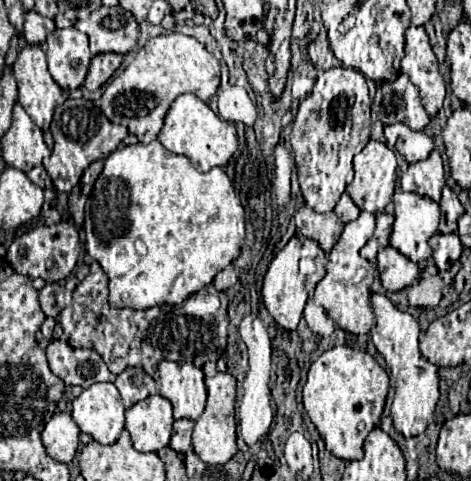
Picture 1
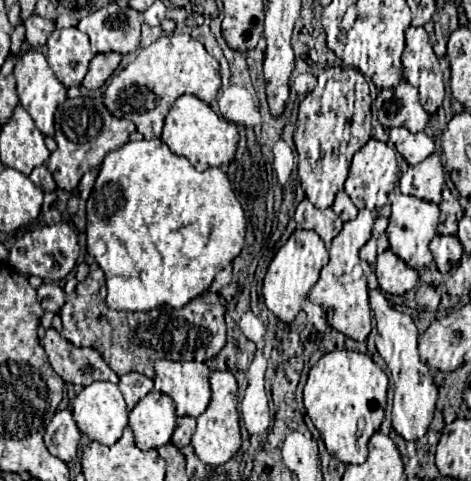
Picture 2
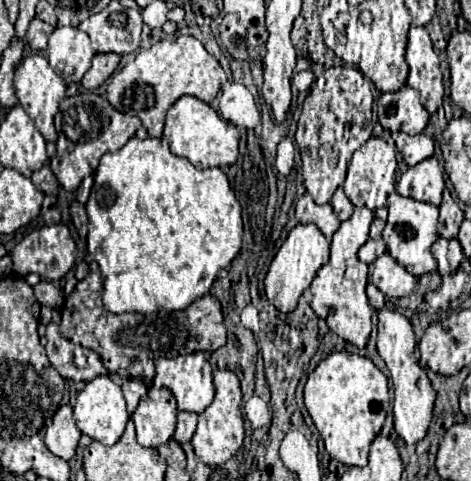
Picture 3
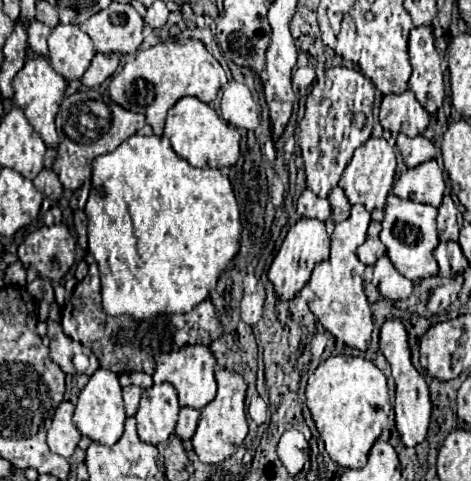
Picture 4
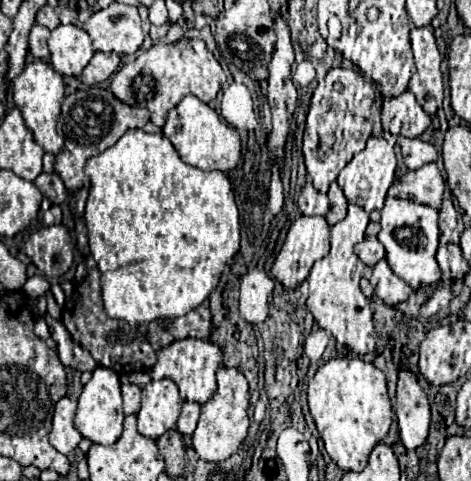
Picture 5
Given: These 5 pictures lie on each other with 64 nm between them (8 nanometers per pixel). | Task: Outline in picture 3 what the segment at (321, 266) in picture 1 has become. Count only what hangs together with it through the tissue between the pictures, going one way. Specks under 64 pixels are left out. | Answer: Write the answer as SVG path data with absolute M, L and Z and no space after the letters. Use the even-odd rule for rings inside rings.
M298 224L296 228L290 230L286 242L278 250L278 254L274 256L274 260L268 268L266 280L264 280L266 298L278 312L288 314L298 306L302 292L312 284L318 268L328 262L328 250L330 250L328 240L324 238L324 234L314 224L306 224L306 226Z

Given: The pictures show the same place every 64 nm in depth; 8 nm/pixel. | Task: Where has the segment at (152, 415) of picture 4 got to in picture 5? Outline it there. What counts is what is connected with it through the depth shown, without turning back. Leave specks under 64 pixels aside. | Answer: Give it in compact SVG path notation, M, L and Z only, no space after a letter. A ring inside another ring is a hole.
M152 380L142 388L142 408L138 412L138 432L144 438L158 440L176 428L182 400L172 380Z

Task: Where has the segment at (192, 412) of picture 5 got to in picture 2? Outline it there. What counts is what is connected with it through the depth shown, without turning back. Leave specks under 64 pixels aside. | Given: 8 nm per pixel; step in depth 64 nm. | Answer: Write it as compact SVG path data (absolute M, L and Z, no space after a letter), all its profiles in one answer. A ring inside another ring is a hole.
M190 416L178 418L176 420L176 430L172 434L172 444L176 444L176 448L188 446L194 428L196 428L196 418L190 418Z

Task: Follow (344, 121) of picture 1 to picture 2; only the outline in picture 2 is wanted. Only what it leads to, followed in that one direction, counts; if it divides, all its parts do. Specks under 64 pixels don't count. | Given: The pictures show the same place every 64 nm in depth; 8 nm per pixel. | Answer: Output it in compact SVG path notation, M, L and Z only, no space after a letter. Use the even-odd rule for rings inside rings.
M328 68L318 76L318 84L300 102L294 128L298 150L298 178L306 198L320 210L330 208L336 192L344 190L352 156L370 140L370 92L366 78L356 68Z

